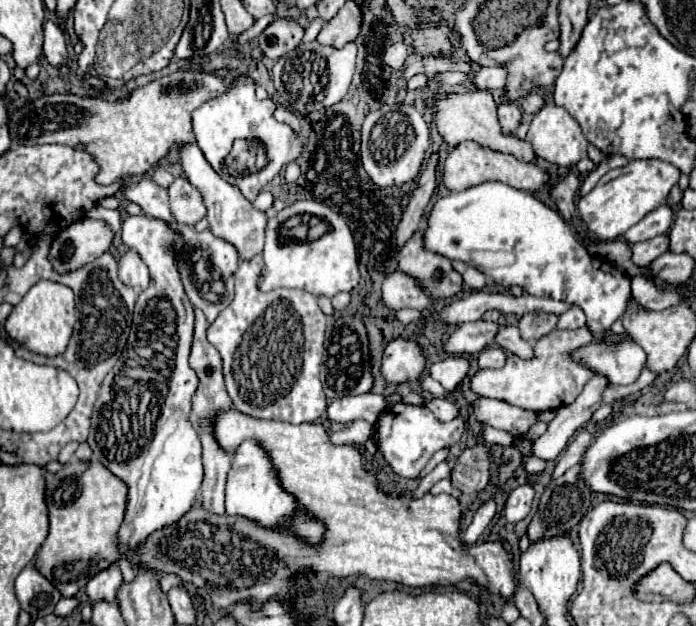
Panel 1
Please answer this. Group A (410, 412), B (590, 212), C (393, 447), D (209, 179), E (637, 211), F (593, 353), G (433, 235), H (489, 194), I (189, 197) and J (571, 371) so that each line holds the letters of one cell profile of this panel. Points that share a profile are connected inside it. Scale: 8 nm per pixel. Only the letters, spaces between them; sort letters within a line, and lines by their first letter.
A C
B E
D
F
G H
I
J

